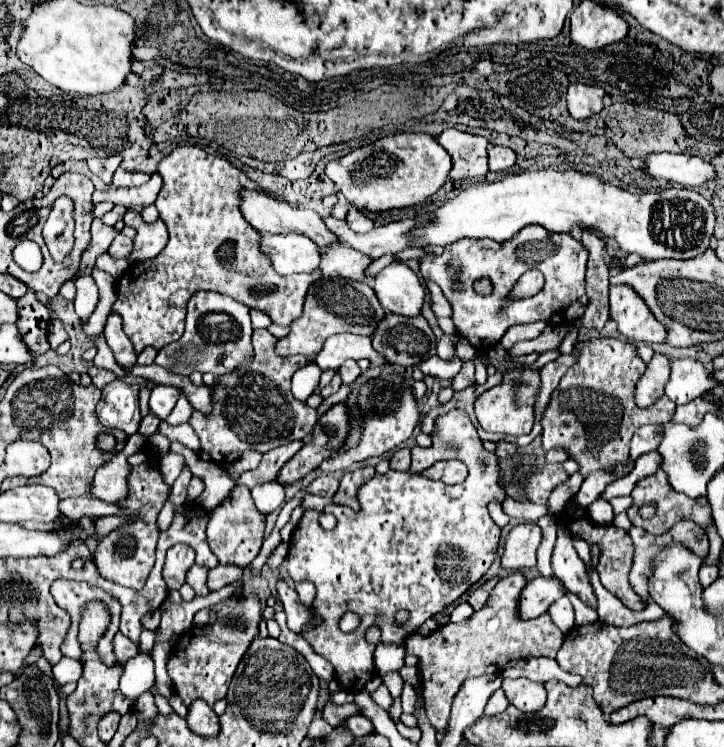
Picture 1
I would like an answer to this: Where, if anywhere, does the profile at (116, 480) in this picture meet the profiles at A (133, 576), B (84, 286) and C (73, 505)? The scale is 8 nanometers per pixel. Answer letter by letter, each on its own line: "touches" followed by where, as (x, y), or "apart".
A: touches (126, 486)
B: apart
C: touches (101, 500)

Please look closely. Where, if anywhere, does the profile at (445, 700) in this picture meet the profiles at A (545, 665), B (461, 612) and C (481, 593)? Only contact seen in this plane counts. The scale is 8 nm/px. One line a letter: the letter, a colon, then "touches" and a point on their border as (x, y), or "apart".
A: touches (527, 657)
B: touches (463, 620)
C: touches (488, 595)

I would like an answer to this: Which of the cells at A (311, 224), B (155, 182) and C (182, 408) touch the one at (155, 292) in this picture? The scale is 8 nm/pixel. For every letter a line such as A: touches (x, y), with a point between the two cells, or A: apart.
A: touches (242, 215)
B: touches (161, 187)
C: apart

